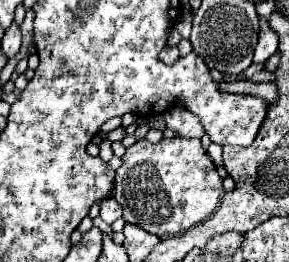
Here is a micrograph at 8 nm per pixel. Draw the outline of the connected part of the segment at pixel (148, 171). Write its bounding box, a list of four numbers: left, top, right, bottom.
[113,138,223,238]

